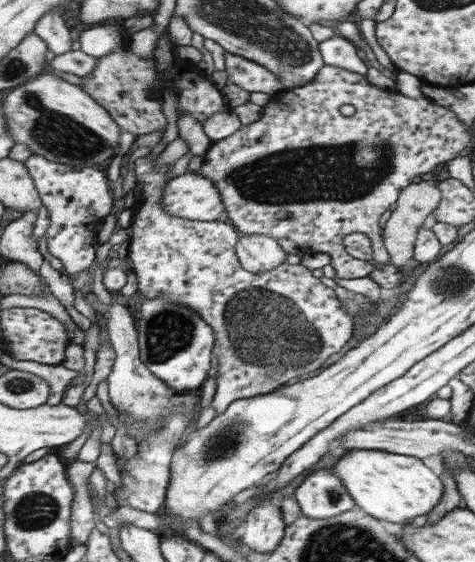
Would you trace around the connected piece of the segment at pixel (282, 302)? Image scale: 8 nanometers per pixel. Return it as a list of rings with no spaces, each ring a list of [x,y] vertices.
[[[145,155],[134,162],[134,176],[136,177],[137,187],[130,198],[130,204],[134,208],[133,218],[131,219],[130,229],[132,229],[132,239],[130,242],[130,256],[129,262],[132,271],[137,277],[139,283],[139,291],[147,299],[164,298],[169,302],[176,302],[196,310],[214,329],[216,332],[216,345],[214,346],[213,353],[218,359],[218,372],[216,374],[216,384],[218,385],[213,395],[211,405],[214,407],[217,414],[221,414],[227,411],[228,406],[236,400],[248,399],[267,393],[276,391],[278,387],[286,385],[290,379],[294,377],[302,377],[302,375],[308,375],[316,369],[320,369],[334,353],[342,351],[342,347],[346,345],[352,339],[352,333],[354,333],[354,316],[347,312],[347,307],[343,307],[340,298],[336,295],[336,291],[328,285],[324,285],[318,277],[312,275],[312,270],[308,269],[308,266],[300,263],[298,265],[282,264],[280,267],[273,269],[272,271],[262,271],[260,273],[252,273],[243,268],[243,265],[239,261],[238,254],[236,253],[236,244],[240,234],[236,231],[236,227],[228,225],[228,223],[220,223],[220,221],[193,221],[168,214],[168,211],[161,205],[161,199],[163,198],[164,188],[167,187],[167,183],[171,181],[171,175],[169,175],[171,165],[159,165],[157,163],[157,157],[159,155]]]

